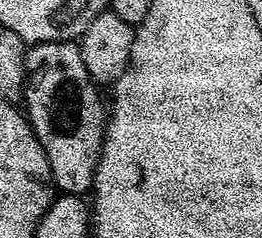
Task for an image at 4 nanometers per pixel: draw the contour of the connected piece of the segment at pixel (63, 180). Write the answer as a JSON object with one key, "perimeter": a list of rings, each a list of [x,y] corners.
{"perimeter":[[[44,42],[27,51],[24,112],[40,146],[44,146],[48,166],[52,166],[55,189],[67,196],[85,197],[94,187],[108,119],[98,92],[101,92],[99,85],[88,74],[77,43]]]}

